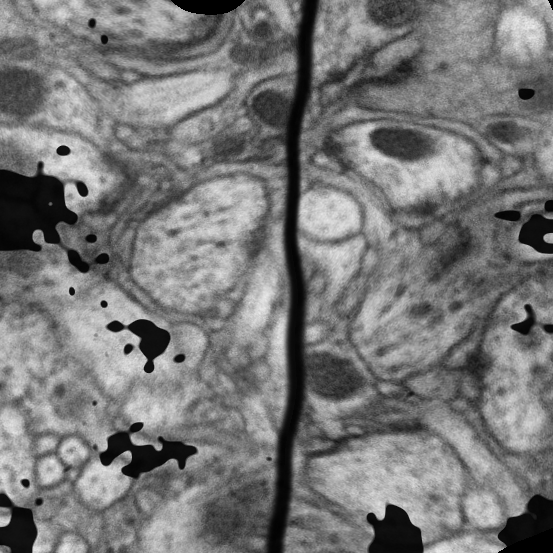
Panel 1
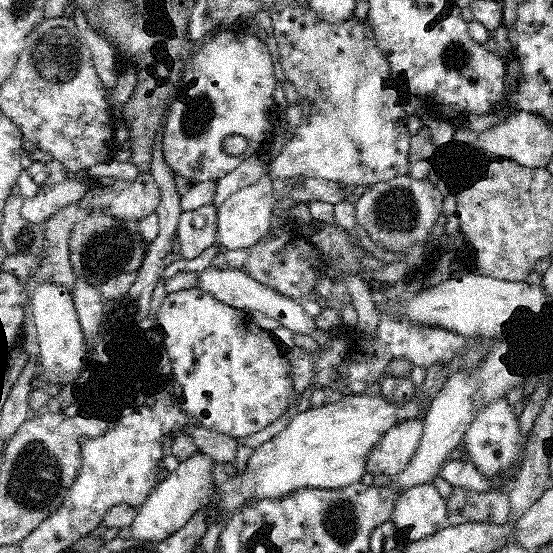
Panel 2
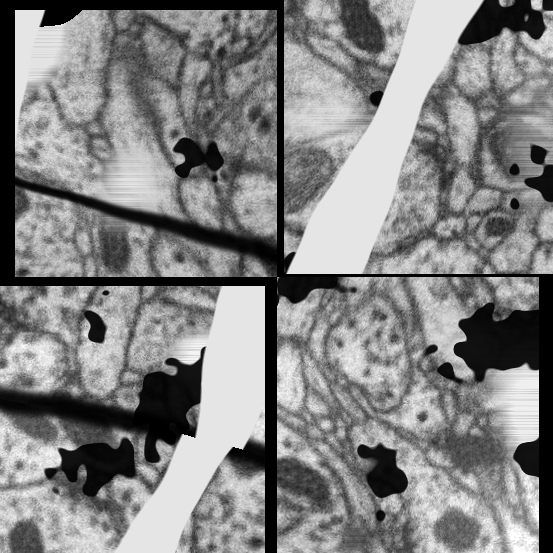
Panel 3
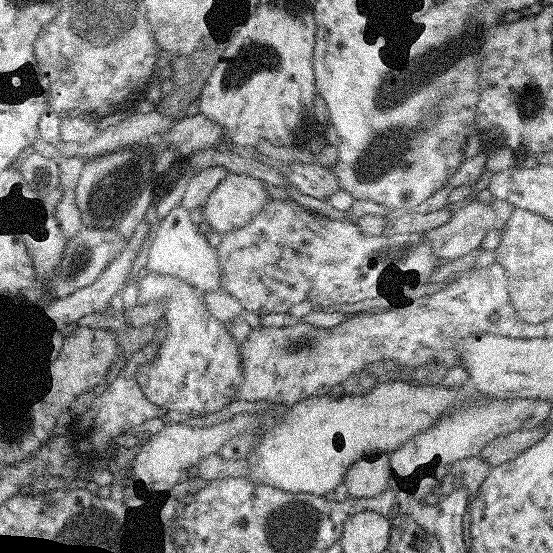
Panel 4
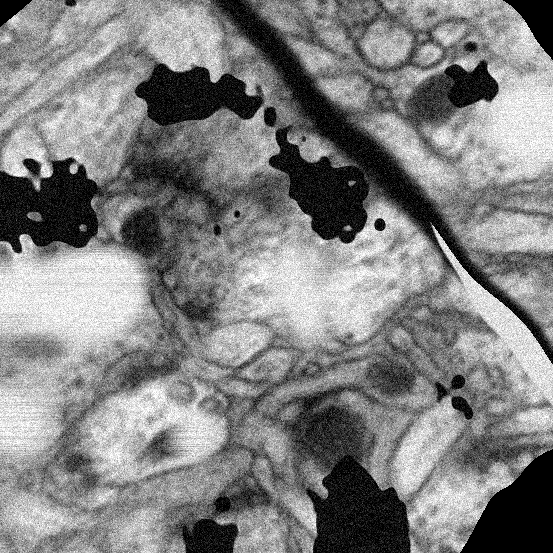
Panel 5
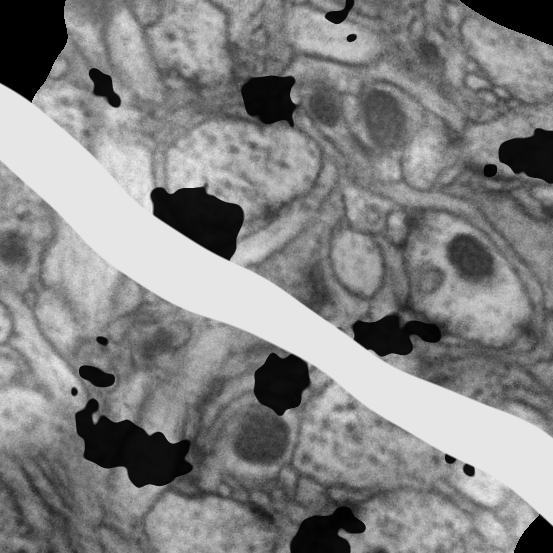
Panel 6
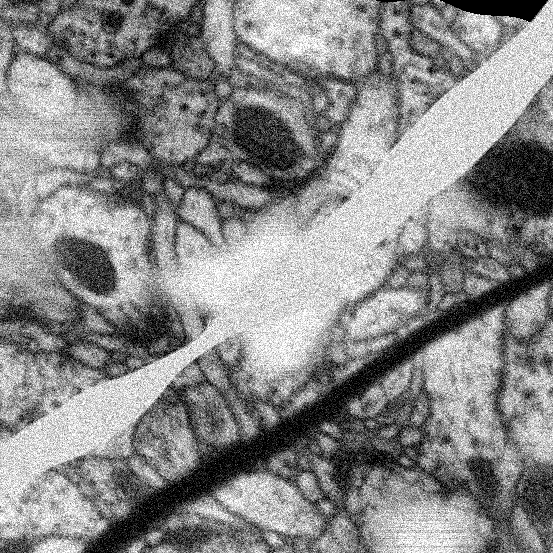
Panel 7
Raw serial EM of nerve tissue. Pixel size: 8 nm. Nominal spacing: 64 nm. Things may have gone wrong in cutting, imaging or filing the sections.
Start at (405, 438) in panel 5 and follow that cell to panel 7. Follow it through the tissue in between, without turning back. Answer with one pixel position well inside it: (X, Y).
(266, 501)

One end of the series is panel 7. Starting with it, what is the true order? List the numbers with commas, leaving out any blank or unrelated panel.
7, 1, 6, 2, 5, 4, 3

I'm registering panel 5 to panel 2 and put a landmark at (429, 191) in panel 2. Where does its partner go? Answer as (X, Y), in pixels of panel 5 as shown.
(113, 212)

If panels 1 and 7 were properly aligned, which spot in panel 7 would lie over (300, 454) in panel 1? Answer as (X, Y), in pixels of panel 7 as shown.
(357, 90)

